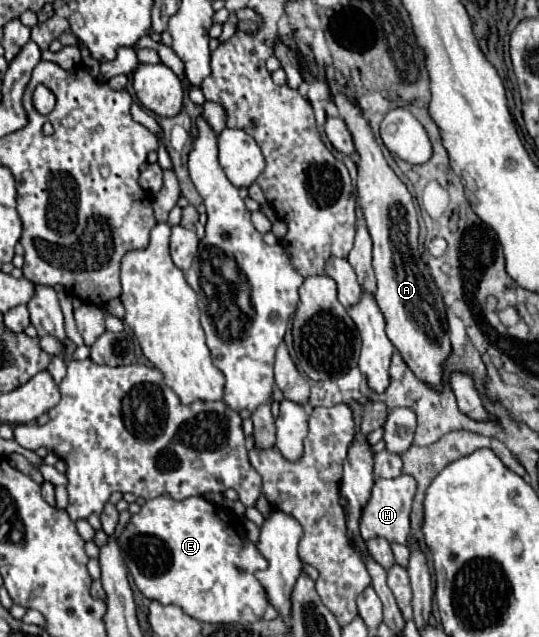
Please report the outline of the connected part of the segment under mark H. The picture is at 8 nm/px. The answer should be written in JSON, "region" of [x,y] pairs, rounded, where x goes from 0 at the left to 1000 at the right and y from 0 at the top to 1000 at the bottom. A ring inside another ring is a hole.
{"region":[[[738,746],[731,752],[698,752],[683,790],[668,808],[668,840],[675,849],[690,843],[712,843],[724,852],[757,852],[761,840],[761,799],[772,774],[772,755],[761,746]]]}

